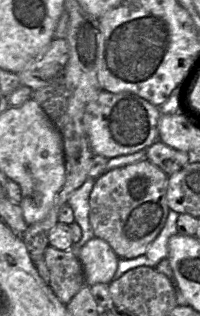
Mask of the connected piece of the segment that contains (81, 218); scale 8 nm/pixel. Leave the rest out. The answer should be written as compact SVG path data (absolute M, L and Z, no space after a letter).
M87 178L67 200L67 204L73 209L74 222L80 226L82 232L81 239L73 246L75 253L90 239L94 238L94 233L89 222L89 197L94 182L94 179Z

